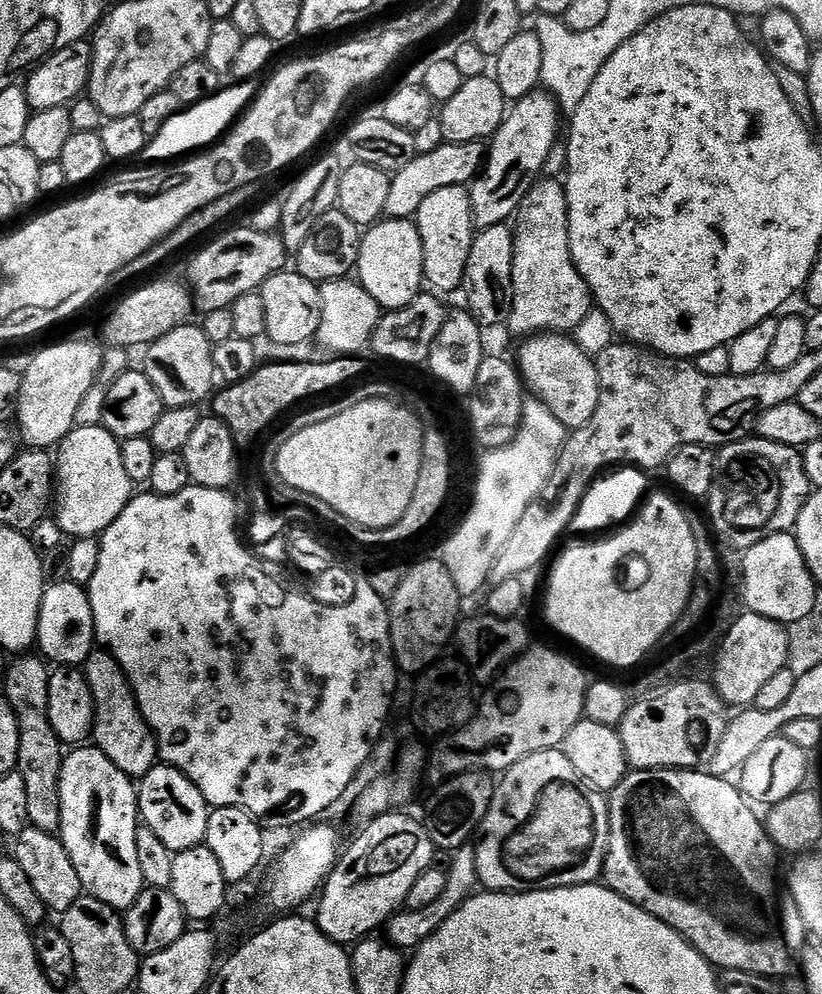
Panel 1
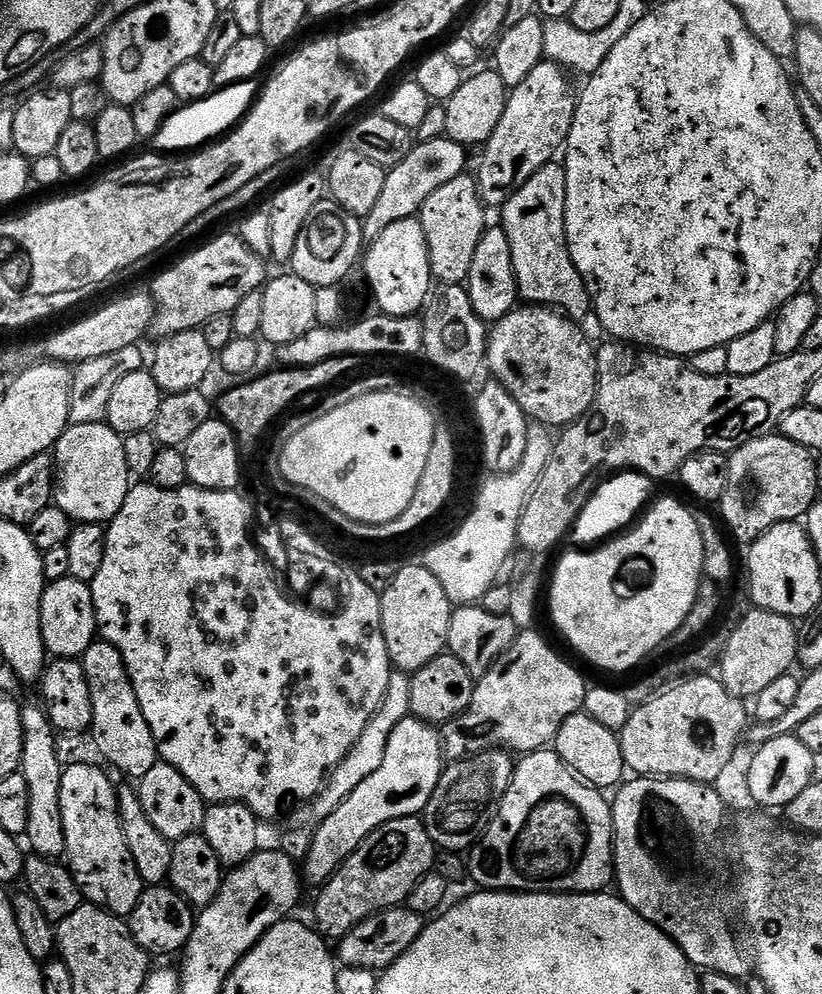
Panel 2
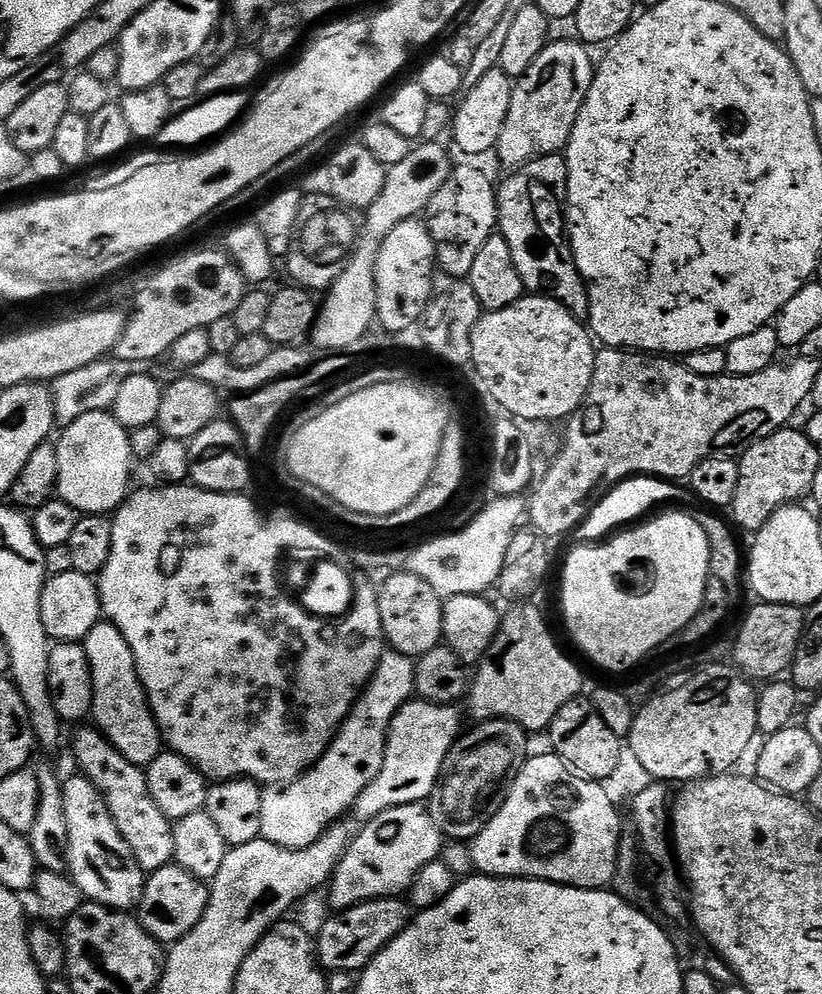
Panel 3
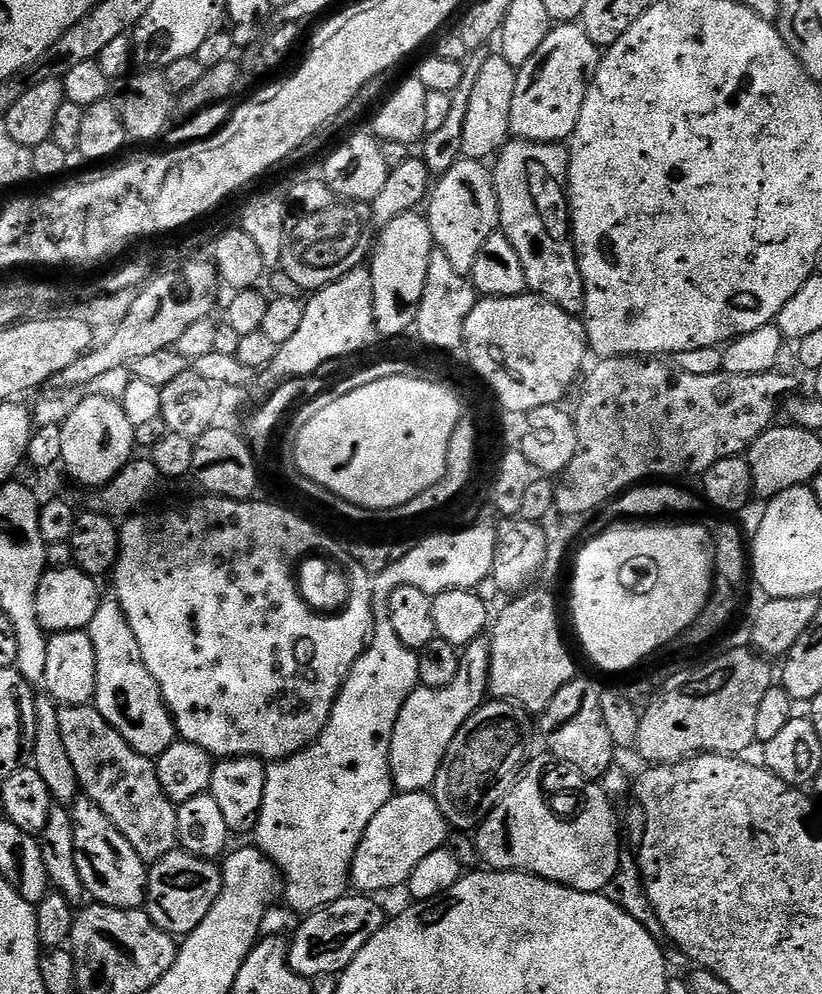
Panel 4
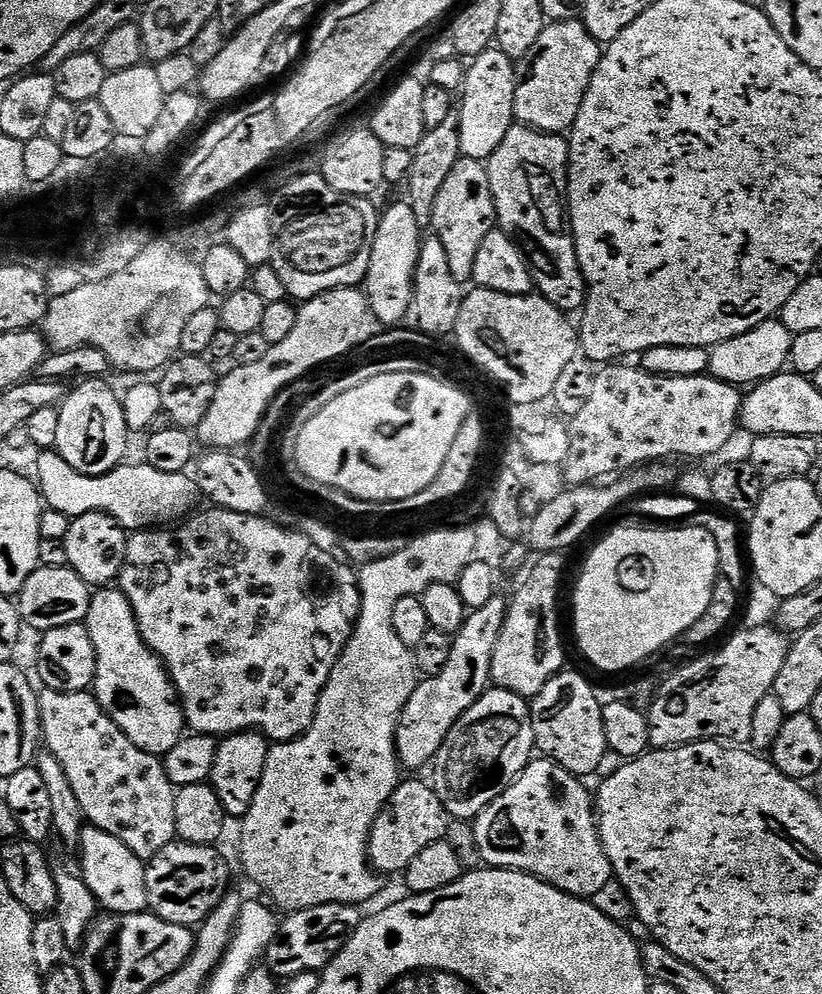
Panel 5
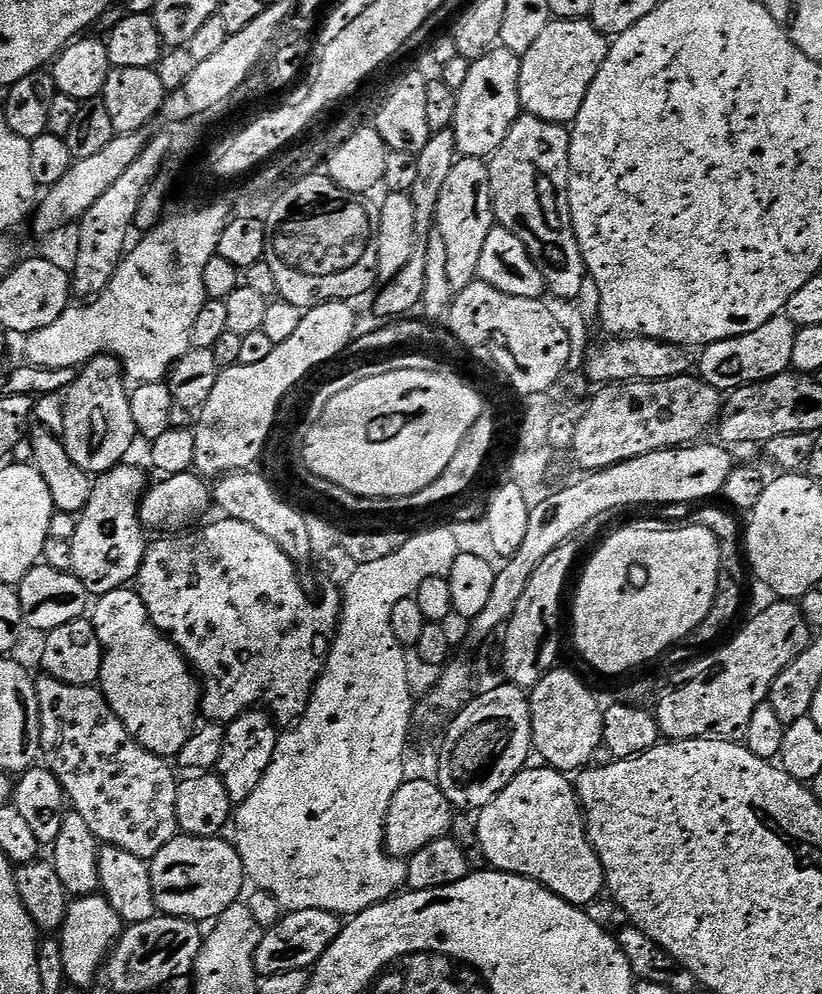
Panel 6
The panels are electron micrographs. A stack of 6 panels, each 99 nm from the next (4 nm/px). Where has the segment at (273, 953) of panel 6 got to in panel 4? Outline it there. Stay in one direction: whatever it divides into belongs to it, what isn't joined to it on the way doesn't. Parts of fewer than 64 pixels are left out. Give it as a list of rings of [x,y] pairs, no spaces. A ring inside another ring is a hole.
[[[345,894],[326,907],[307,913],[290,936],[290,970],[305,978],[344,972],[358,950],[362,950],[362,946],[366,946],[366,942],[386,923],[383,910],[372,900],[375,899],[368,894]]]

